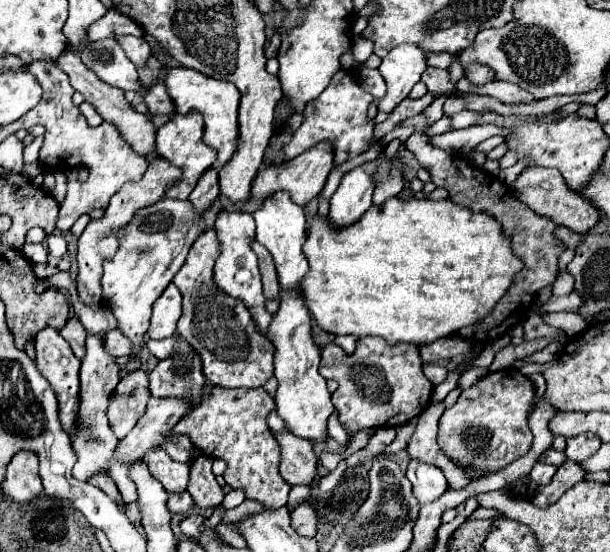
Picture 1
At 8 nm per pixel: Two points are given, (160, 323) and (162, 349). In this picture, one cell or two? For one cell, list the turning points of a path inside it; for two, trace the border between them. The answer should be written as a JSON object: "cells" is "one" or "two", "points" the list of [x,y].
{"cells":"two","points":[[151,339],[156,341],[166,340],[169,339],[171,336],[176,335]]}

